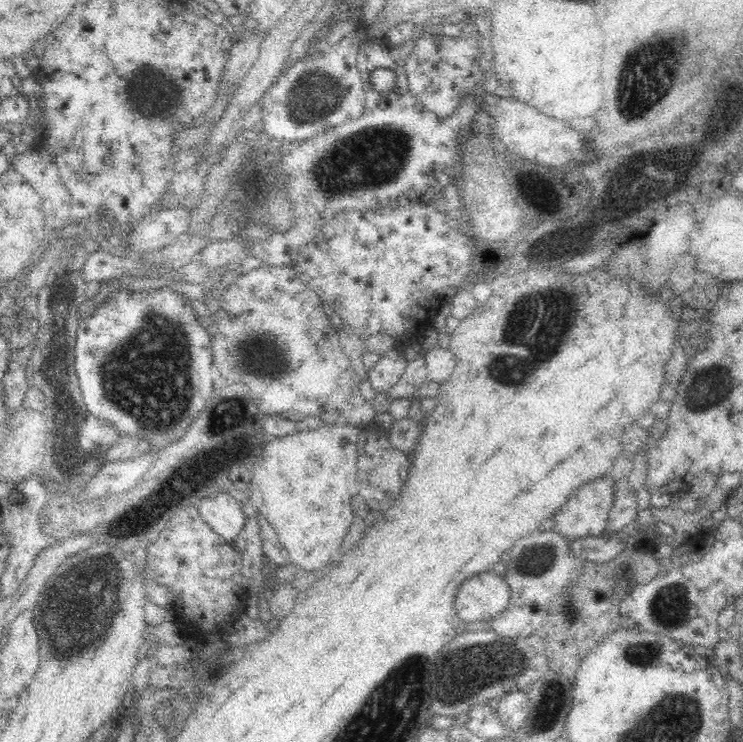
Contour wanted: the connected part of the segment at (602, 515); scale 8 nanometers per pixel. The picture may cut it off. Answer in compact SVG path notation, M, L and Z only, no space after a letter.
M606 476L588 482L588 486L580 486L570 495L568 502L558 508L551 520L551 528L556 534L566 540L579 540L586 535L603 534L606 529L610 507L613 505L613 490L615 481Z

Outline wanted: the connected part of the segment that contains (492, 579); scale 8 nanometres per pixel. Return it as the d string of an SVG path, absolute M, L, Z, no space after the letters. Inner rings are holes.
M484 572L468 582L464 582L458 588L454 608L458 616L466 622L463 624L476 624L482 626L502 614L510 602L510 586L506 582L504 574ZM478 620L482 620L478 624Z

